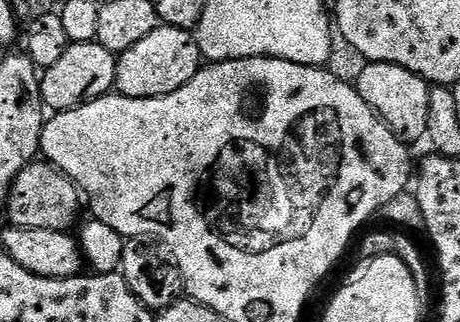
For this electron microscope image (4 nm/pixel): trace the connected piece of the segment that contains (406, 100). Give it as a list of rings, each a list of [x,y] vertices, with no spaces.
[[[370,62],[362,65],[359,77],[353,80],[355,89],[365,98],[365,102],[385,121],[389,130],[404,142],[422,141],[427,135],[429,126],[429,94],[432,85],[428,84],[413,70],[405,70],[405,66],[393,66],[389,62]]]

